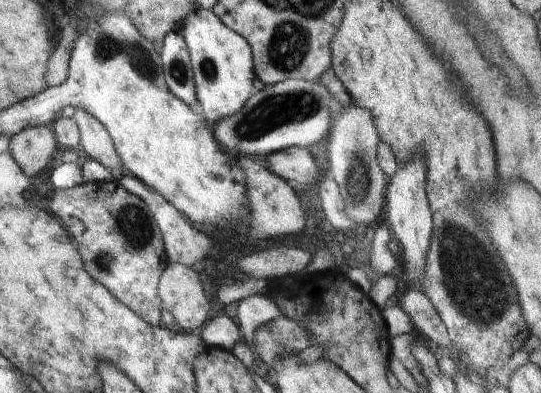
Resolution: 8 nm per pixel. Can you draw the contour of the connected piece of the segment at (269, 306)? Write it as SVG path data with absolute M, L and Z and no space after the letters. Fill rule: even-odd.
M256 294L242 299L238 304L238 317L241 331L244 339L249 342L253 348L253 333L261 325L270 322L281 316L281 310L271 296L269 299L263 295Z

